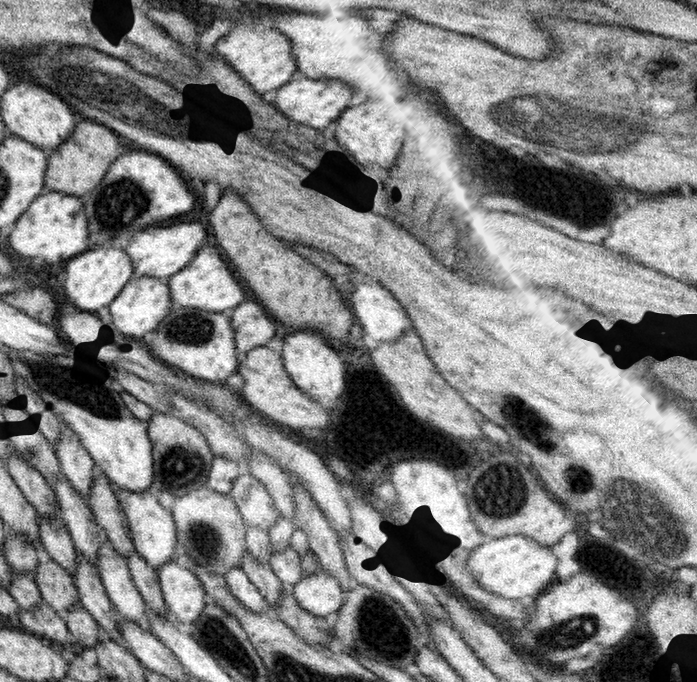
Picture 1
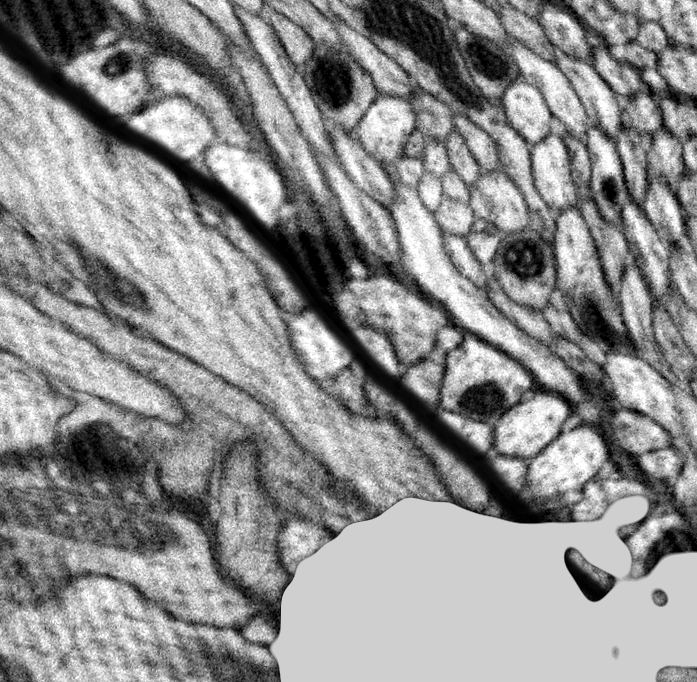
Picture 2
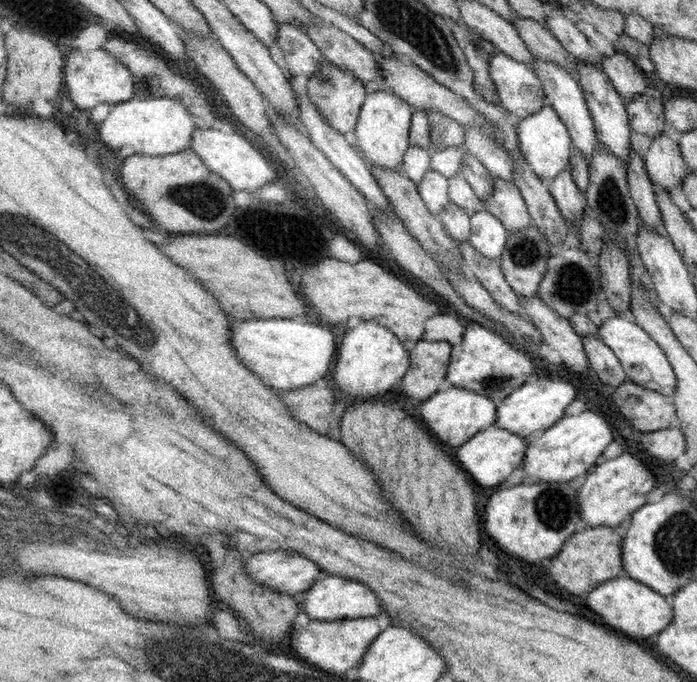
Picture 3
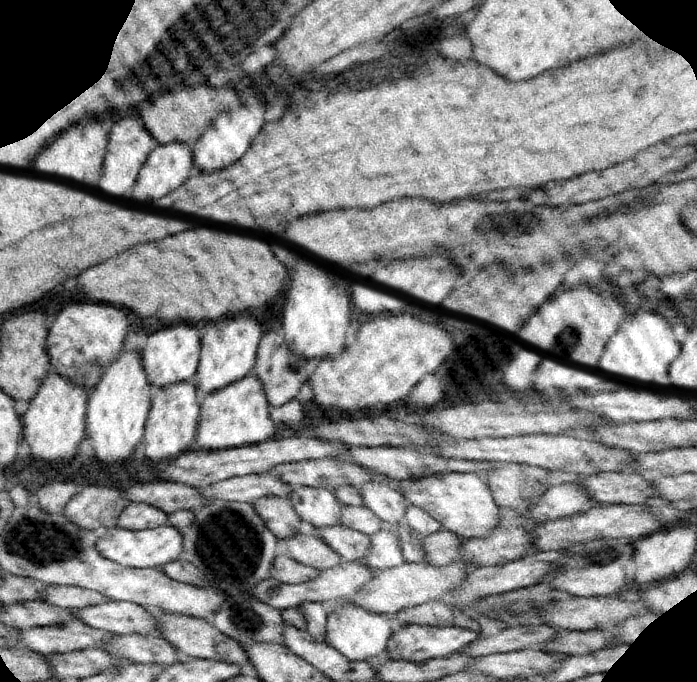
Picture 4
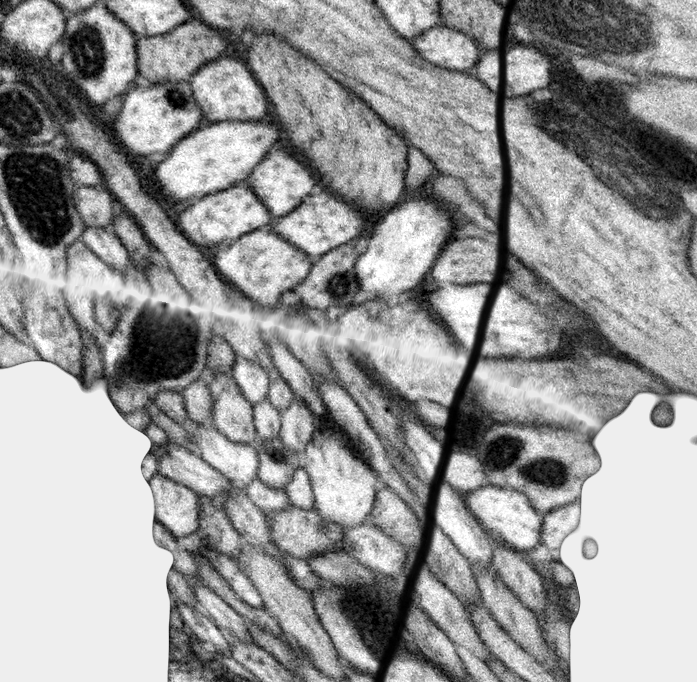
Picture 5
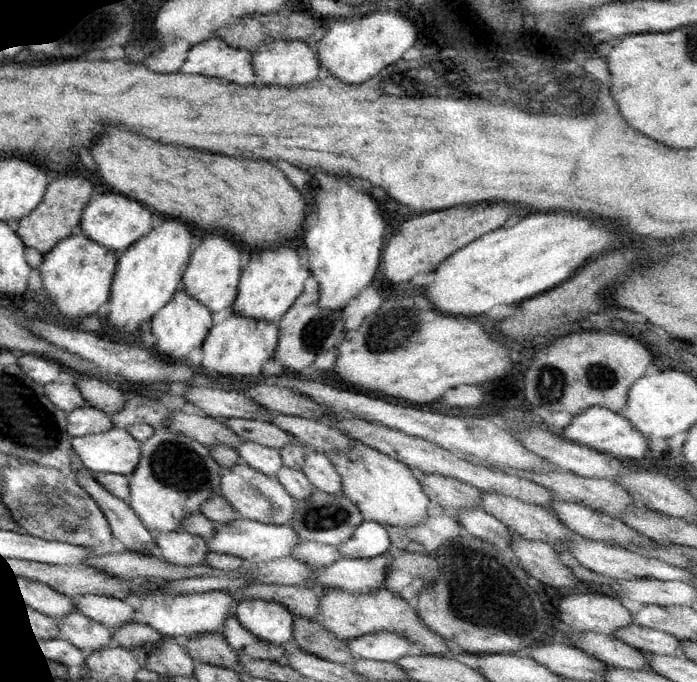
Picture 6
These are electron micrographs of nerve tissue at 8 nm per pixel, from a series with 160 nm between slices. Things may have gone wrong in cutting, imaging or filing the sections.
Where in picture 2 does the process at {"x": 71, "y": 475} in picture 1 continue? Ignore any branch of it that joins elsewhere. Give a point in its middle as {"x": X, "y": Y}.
{"x": 636, "y": 308}

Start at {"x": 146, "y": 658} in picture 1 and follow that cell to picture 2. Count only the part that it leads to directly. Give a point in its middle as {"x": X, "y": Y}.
{"x": 598, "y": 99}

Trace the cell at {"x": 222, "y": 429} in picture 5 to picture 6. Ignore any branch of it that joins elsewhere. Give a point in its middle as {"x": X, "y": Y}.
{"x": 253, "y": 495}

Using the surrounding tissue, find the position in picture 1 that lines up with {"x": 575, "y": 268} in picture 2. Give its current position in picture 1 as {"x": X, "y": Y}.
{"x": 129, "y": 450}

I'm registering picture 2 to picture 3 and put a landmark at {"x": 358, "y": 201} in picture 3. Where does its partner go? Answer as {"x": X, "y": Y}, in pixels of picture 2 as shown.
{"x": 353, "y": 214}

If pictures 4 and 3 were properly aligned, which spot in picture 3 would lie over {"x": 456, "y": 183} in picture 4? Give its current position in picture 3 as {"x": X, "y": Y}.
{"x": 130, "y": 381}

